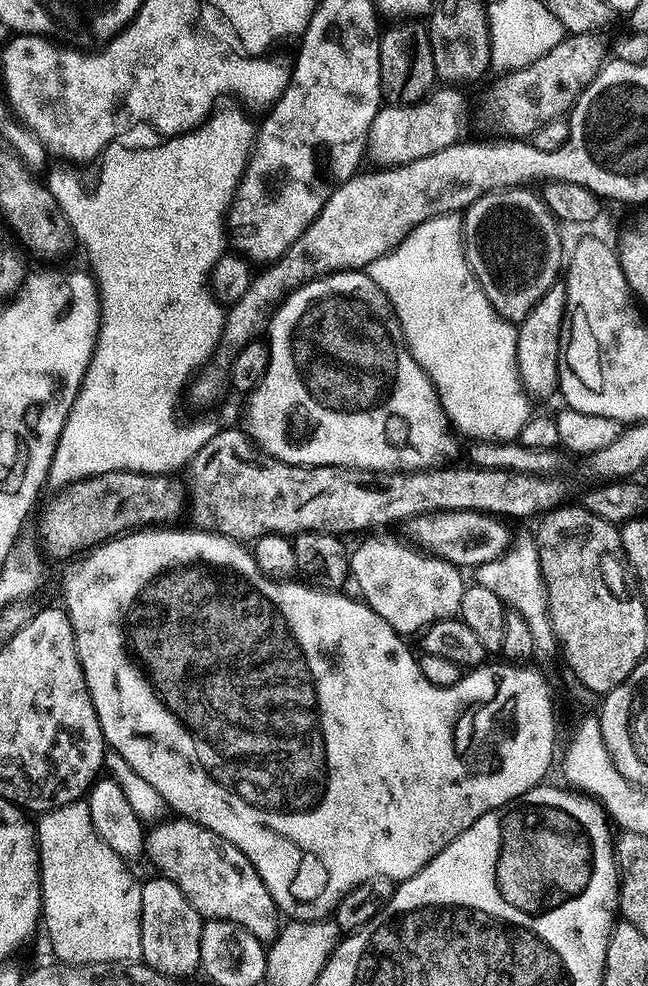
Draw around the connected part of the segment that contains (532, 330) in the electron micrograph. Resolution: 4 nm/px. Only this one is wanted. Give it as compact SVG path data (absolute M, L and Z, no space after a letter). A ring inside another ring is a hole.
M559 282L553 283L552 285L553 288L549 290L548 293L543 295L541 295L539 297L539 299L537 299L537 302L535 304L535 306L532 307L532 309L530 310L530 314L528 315L527 319L525 319L522 322L522 327L524 328L521 330L520 334L516 334L515 335L515 341L516 341L516 374L517 374L517 383L519 384L519 387L521 388L521 391L523 392L523 395L529 400L546 400L548 399L552 394L553 396L555 395L555 392L557 391L558 388L558 365L560 362L560 358L562 355L562 344L561 344L561 340L562 340L562 325L564 323L564 318L565 318L565 314L564 314L564 297L566 295L566 288L565 285L563 283L558 284ZM544 354L546 354L546 358L548 358L548 360L540 360L540 358L544 358ZM528 356L530 356L530 358L532 358L532 356L536 356L536 358L538 358L538 356L540 356L540 358L538 358L538 360L526 360L526 358L528 358Z

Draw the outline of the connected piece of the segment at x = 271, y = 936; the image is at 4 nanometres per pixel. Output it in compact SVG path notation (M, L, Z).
M172 818L168 822L172 828L160 824L160 832L152 828L156 836L147 835L149 857L158 862L163 875L176 881L200 917L205 921L225 920L261 942L275 940L282 927L282 913L252 863L240 852L229 851L212 831L192 820Z

